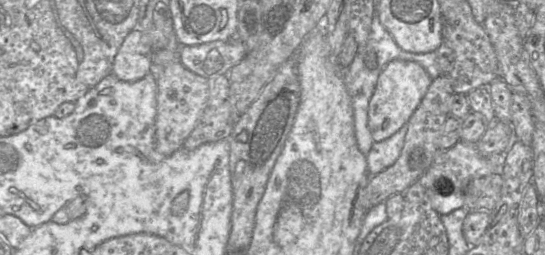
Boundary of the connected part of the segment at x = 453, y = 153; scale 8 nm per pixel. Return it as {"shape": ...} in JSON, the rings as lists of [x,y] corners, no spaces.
{"shape":[[[459,141],[449,150],[438,151],[430,167],[417,181],[426,189],[433,209],[440,216],[447,215],[456,209],[466,207],[464,189],[470,182],[491,174],[502,174],[505,155],[503,152],[484,157],[477,150],[476,144]]]}

